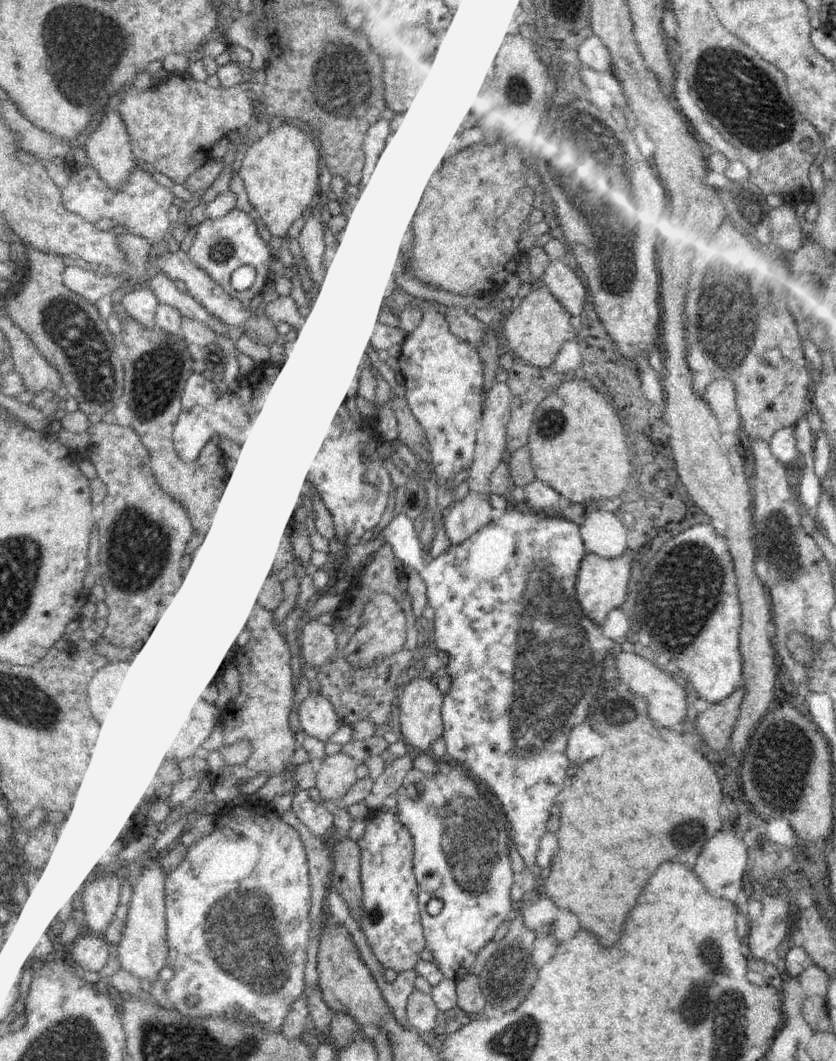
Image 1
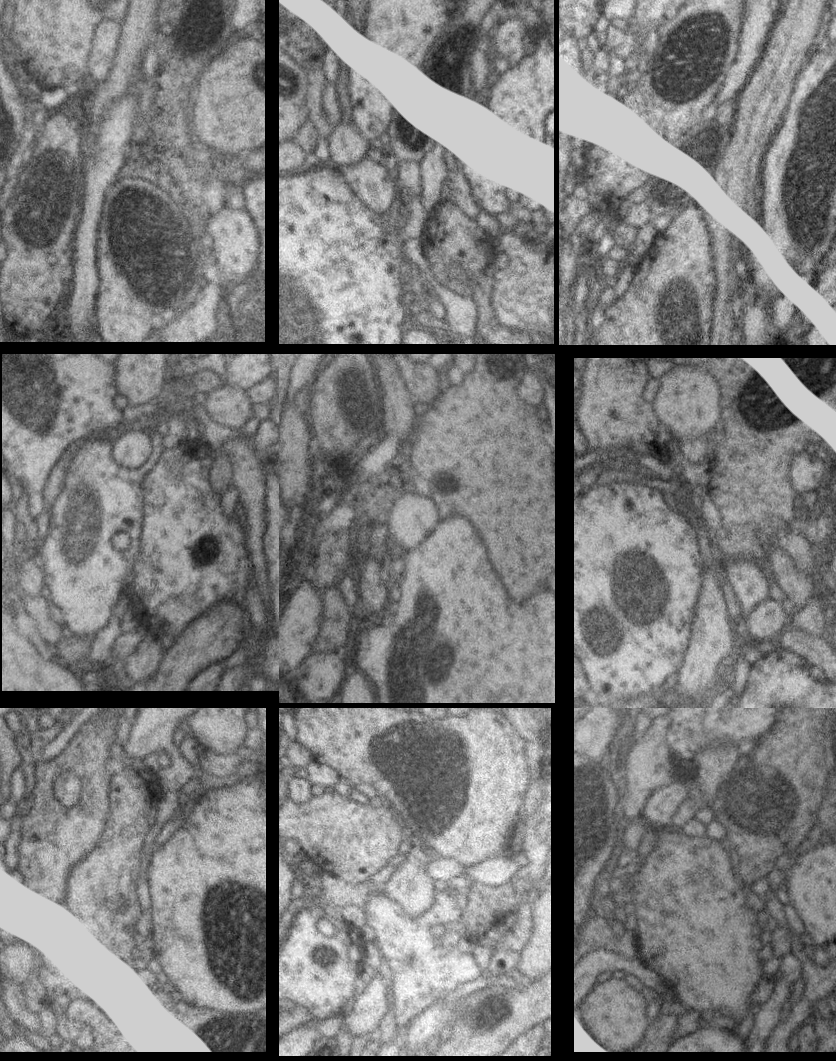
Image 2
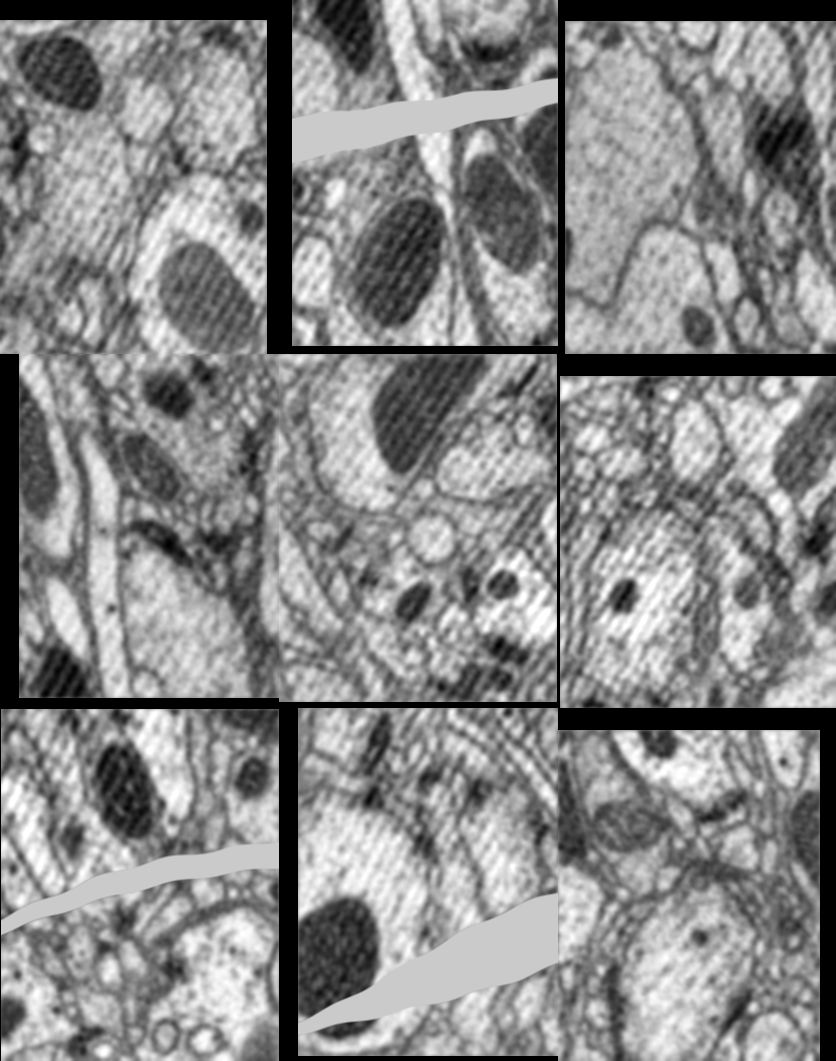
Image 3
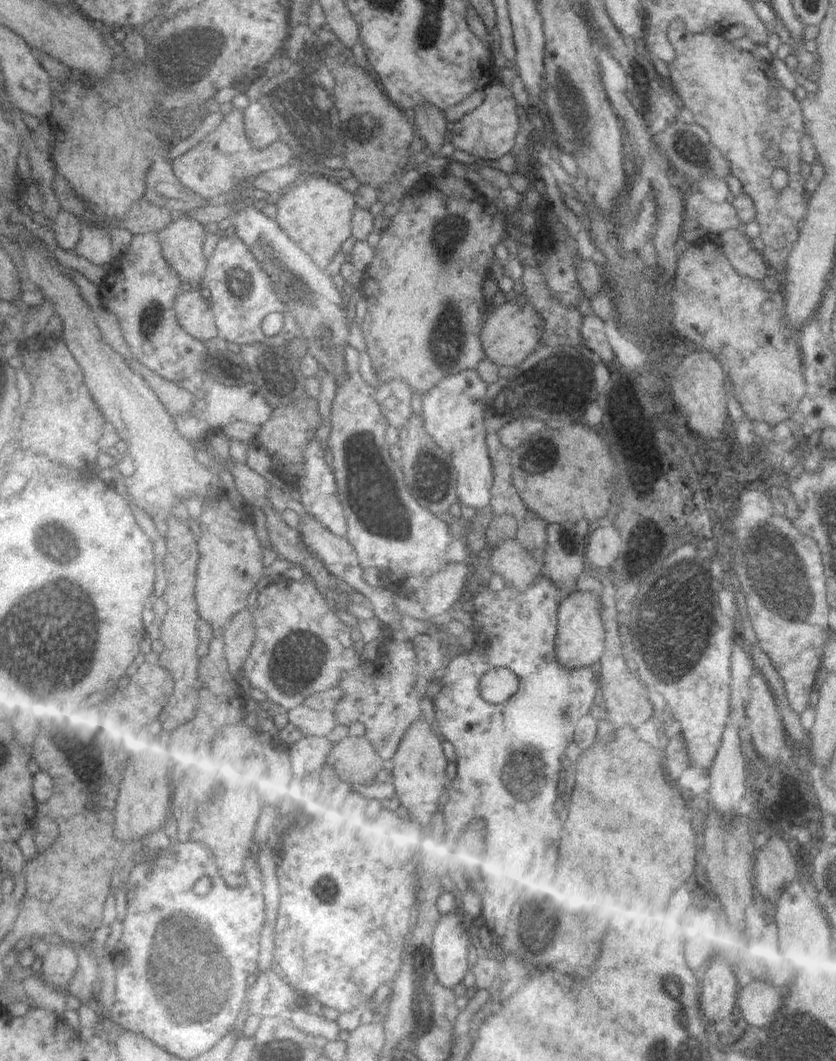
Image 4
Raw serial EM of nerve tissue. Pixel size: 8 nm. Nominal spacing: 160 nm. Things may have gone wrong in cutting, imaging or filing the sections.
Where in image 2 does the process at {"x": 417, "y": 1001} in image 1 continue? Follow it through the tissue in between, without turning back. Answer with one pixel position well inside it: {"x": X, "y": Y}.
{"x": 143, "y": 663}

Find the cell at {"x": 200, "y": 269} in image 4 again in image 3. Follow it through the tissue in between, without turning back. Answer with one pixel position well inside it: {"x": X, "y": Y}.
{"x": 432, "y": 538}

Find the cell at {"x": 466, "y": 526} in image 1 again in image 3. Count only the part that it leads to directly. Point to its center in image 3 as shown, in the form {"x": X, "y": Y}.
{"x": 173, "y": 912}

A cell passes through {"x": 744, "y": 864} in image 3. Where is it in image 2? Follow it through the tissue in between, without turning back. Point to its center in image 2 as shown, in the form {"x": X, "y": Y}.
{"x": 662, "y": 805}

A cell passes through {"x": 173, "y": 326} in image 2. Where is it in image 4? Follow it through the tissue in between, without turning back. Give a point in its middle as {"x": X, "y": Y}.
{"x": 622, "y": 694}

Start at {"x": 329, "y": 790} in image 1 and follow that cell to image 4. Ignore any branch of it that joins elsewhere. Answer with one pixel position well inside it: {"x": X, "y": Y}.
{"x": 353, "y": 759}

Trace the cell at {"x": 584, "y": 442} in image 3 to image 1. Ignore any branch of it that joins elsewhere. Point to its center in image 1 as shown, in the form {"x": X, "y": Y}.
{"x": 316, "y": 716}

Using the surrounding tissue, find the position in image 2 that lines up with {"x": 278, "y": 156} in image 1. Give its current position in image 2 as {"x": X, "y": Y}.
{"x": 828, "y": 861}

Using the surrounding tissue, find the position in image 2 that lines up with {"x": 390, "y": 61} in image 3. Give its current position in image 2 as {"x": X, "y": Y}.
{"x": 147, "y": 89}

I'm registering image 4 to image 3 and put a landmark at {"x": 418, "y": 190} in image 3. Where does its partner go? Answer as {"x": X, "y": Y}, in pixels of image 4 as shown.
{"x": 690, "y": 538}

